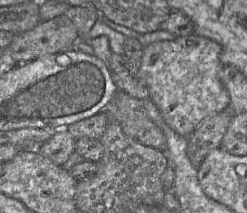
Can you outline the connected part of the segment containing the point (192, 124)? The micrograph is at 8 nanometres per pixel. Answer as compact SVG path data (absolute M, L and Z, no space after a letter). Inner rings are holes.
M196 33L176 37L171 41L154 42L143 48L138 77L145 82L149 98L160 110L165 122L179 135L189 138L206 118L229 109L229 93L220 79L220 72L224 67L221 62L221 53L222 48L217 42Z

